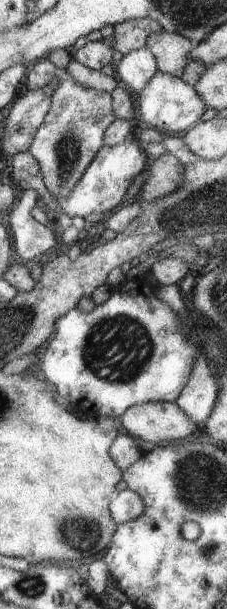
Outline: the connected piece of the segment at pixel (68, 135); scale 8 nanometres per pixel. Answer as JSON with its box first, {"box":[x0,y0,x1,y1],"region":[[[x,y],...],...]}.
{"box":[23,59,117,200],"region":[[[41,59],[29,67],[23,89],[40,89],[57,78],[58,86],[52,92],[52,106],[44,124],[37,129],[31,144],[31,154],[39,163],[45,186],[57,199],[63,200],[84,176],[85,170],[103,148],[104,134],[117,120],[111,110],[110,93],[81,86],[66,69],[61,69],[47,59]]]}

